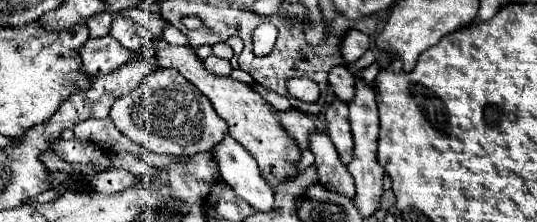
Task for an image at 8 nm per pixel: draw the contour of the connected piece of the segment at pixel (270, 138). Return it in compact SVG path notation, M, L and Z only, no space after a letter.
M159 39L157 41L157 59L159 59L159 67L177 69L187 81L191 81L211 101L215 113L219 113L219 117L227 123L229 135L235 137L255 157L263 179L271 187L279 185L281 181L287 181L291 177L297 177L299 171L297 171L295 163L299 161L301 151L299 151L295 139L283 129L277 111L271 109L271 105L267 105L267 101L263 101L263 97L259 97L259 93L255 93L255 89L251 89L231 77L215 77L215 75L207 73L203 63L195 57L193 47L173 47L173 45L165 43L163 39Z

